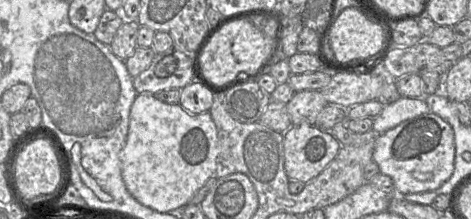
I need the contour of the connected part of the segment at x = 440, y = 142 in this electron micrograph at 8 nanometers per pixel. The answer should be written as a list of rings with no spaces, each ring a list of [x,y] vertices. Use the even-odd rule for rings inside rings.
[[[434,113],[421,114],[379,135],[372,157],[380,173],[393,180],[398,195],[438,189],[452,176],[454,159],[454,131],[449,123]]]

